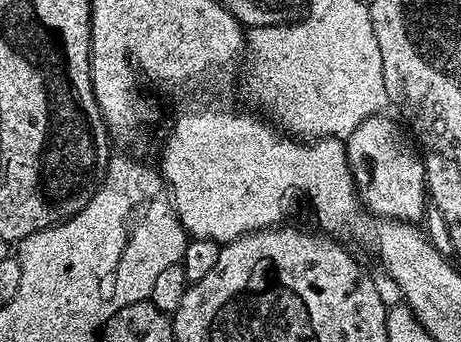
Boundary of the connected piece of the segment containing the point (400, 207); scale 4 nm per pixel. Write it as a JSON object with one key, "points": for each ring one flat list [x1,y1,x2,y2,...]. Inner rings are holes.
{"points":[[386,116,364,119,360,127,345,138,350,170,354,173,363,206,371,213,390,220,416,223,425,216,428,208,426,162,407,130,397,120,394,122]]}

